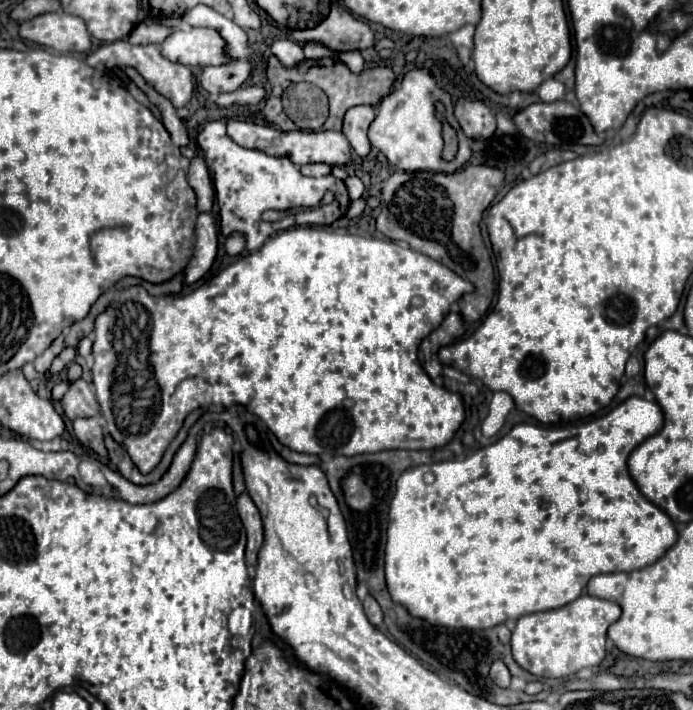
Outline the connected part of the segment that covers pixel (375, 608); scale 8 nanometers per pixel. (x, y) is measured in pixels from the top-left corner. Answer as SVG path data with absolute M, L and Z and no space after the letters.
M368 594L364 598L364 612L368 616L368 620L374 624L374 626L380 626L382 624L382 608L380 604L376 602L376 598L372 594Z

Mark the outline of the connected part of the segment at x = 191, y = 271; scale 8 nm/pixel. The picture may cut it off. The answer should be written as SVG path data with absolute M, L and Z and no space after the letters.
M200 214L196 222L196 246L190 264L184 270L187 285L198 282L214 264L218 252L218 232L212 214Z

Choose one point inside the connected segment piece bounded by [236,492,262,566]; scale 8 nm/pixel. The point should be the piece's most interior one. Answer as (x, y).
(248, 512)

